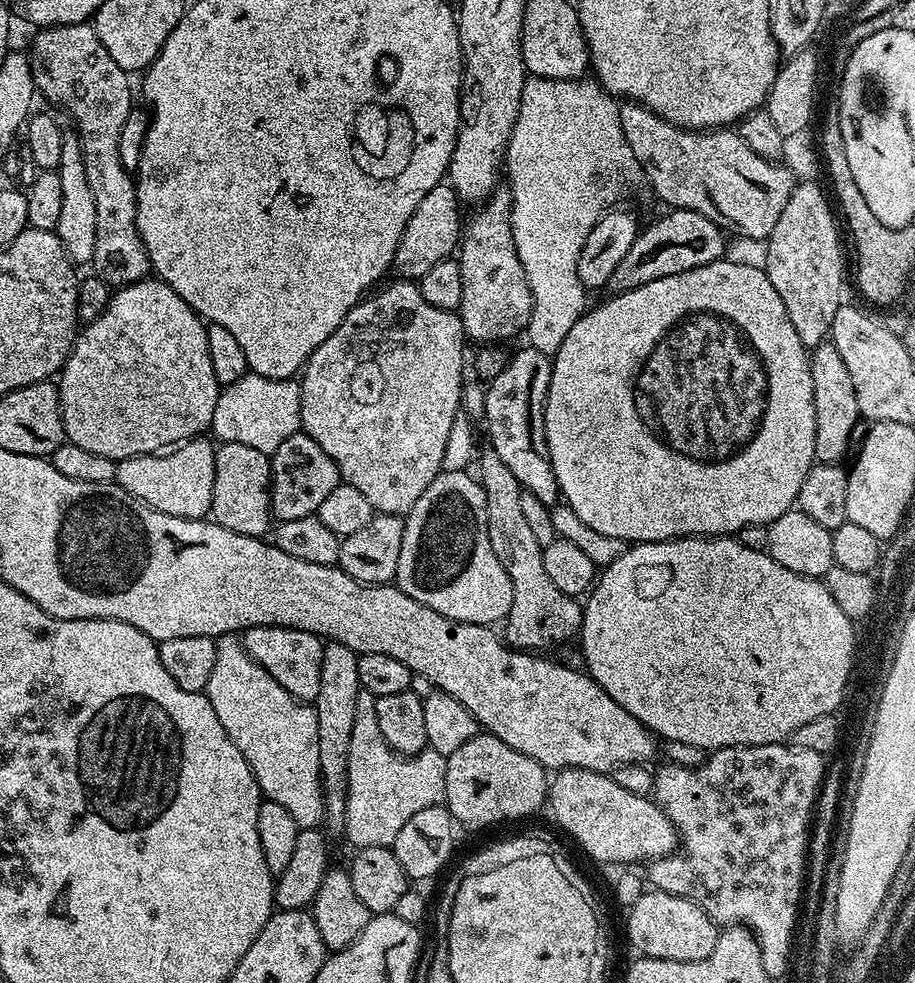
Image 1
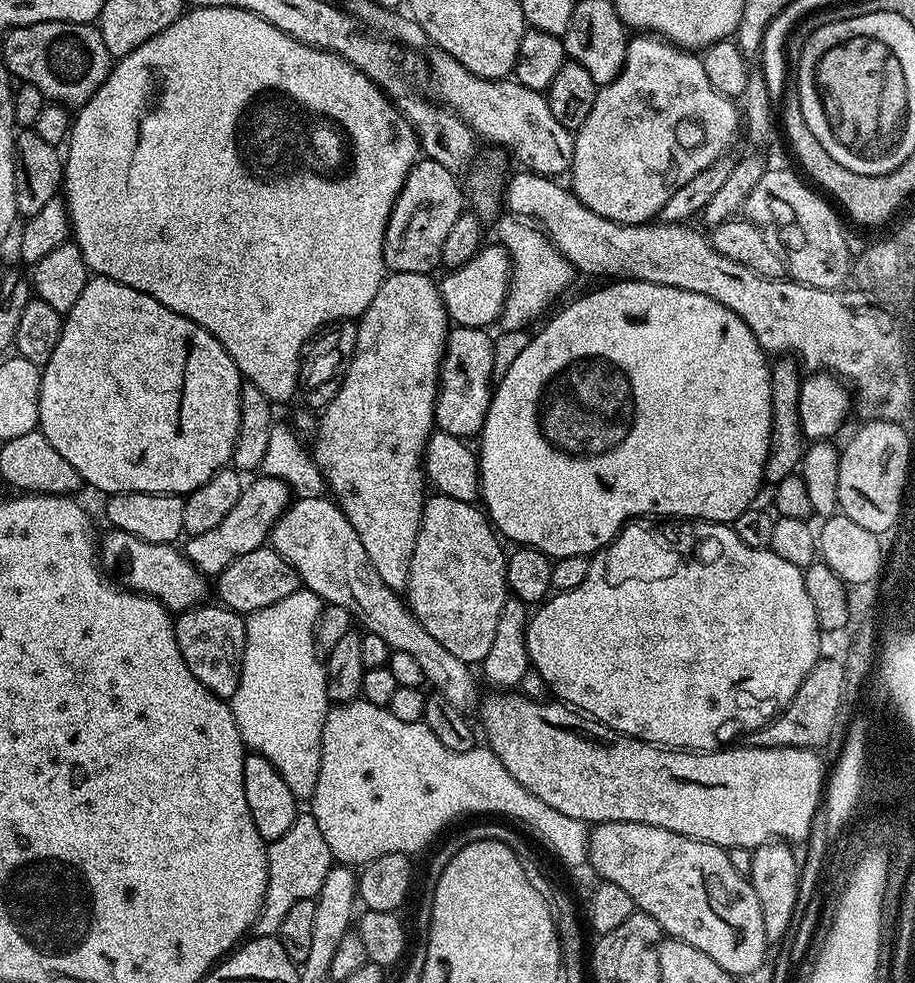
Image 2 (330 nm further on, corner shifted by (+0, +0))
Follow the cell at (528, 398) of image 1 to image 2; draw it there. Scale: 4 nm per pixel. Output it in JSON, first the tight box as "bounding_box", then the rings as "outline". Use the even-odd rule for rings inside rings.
{"bounding_box":[436,327,496,438],"outline":[[[453,327],[448,333],[448,341],[444,347],[444,361],[440,364],[440,393],[436,395],[436,428],[441,432],[450,434],[451,436],[458,436],[461,438],[475,437],[480,431],[480,427],[484,425],[484,419],[488,413],[488,407],[492,401],[492,393],[494,391],[494,376],[492,380],[492,371],[496,368],[496,348],[492,345],[492,340],[487,336],[488,333],[483,327],[481,328],[467,328],[467,327]]]}

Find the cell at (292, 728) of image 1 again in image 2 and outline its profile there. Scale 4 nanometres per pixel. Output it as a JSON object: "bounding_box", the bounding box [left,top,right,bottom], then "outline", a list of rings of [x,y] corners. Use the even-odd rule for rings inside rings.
{"bounding_box":[230,586,330,801],"outline":[[[301,586],[290,598],[274,602],[262,610],[251,613],[244,621],[246,646],[242,658],[242,674],[238,690],[234,690],[230,707],[238,734],[244,740],[245,749],[266,758],[282,774],[282,778],[296,795],[297,801],[311,801],[314,786],[318,786],[318,770],[322,754],[322,726],[330,707],[326,686],[325,661],[316,647],[316,624],[320,620],[322,601],[318,594]]]}

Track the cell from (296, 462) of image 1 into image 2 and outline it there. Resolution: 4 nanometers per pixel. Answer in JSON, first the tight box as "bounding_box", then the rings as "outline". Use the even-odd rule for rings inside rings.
{"bounding_box":[182,474,290,578],"outline":[[[263,474],[252,479],[245,483],[244,493],[238,498],[238,506],[234,506],[234,510],[230,510],[230,514],[226,514],[226,518],[222,518],[222,522],[218,522],[218,526],[214,526],[214,530],[206,530],[206,534],[188,536],[186,540],[188,545],[183,545],[182,551],[188,561],[204,573],[205,577],[215,578],[222,570],[226,570],[226,566],[230,566],[230,562],[234,562],[234,558],[242,558],[242,554],[250,554],[250,550],[265,547],[266,541],[272,535],[272,527],[276,524],[276,520],[289,506],[290,493],[285,480]]]}

